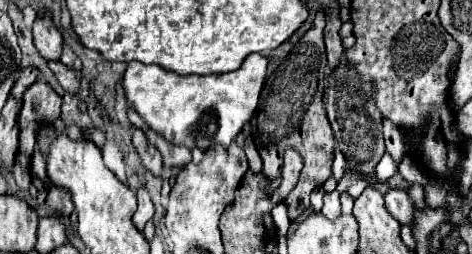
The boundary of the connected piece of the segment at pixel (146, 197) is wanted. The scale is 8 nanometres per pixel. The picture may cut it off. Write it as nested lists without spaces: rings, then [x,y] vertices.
[[[138,188],[136,190],[136,198],[138,198],[138,210],[134,214],[134,224],[136,224],[138,230],[142,230],[144,224],[148,220],[152,220],[152,216],[154,216],[154,204],[152,204],[150,194],[148,194],[146,188]]]

